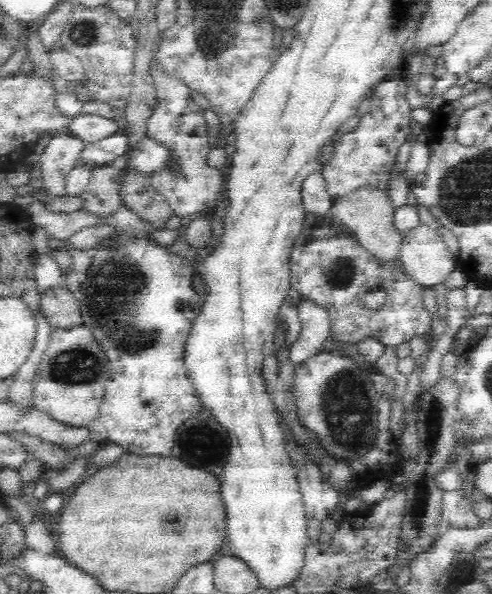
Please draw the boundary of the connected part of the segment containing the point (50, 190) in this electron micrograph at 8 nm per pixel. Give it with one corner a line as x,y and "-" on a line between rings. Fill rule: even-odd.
66,131
58,132
42,155
41,179
44,197
62,197
65,193
66,177
79,161
85,144

